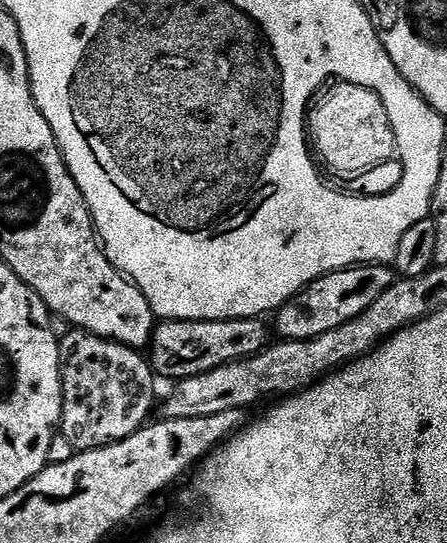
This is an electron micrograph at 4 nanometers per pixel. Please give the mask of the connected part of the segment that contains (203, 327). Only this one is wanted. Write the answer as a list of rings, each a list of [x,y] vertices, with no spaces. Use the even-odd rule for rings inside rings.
[[[256,316],[234,320],[163,320],[153,329],[147,359],[158,377],[166,376],[172,382],[195,378],[233,360],[258,356],[271,343],[271,328],[265,322]]]

